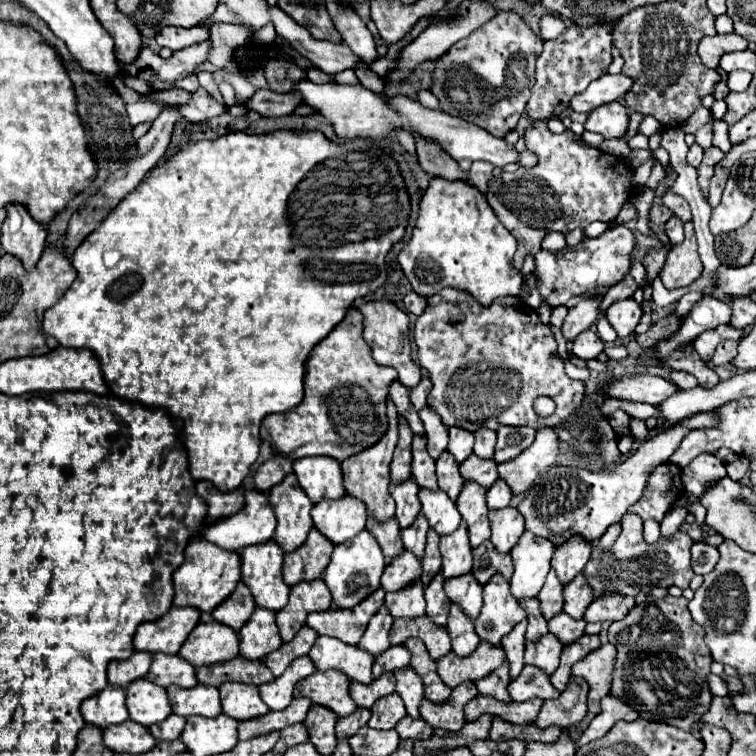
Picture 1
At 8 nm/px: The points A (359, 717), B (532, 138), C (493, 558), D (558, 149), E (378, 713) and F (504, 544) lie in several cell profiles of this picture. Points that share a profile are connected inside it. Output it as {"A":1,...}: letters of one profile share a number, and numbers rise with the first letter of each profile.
{"A":1,"B":2,"C":3,"D":2,"E":4,"F":5}

